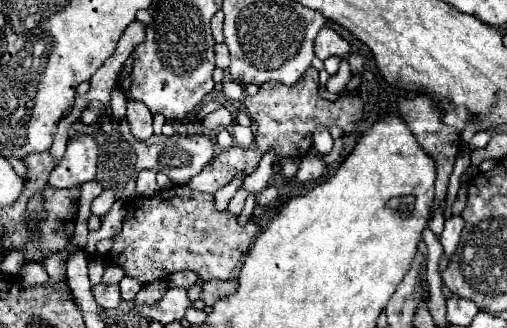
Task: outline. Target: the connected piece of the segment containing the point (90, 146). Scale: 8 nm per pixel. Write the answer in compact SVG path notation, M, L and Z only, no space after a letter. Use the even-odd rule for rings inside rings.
M76 136L68 142L64 158L48 178L50 188L72 188L96 178L98 146L92 136Z

